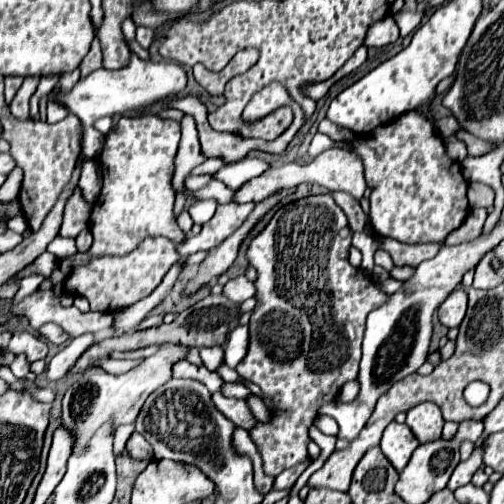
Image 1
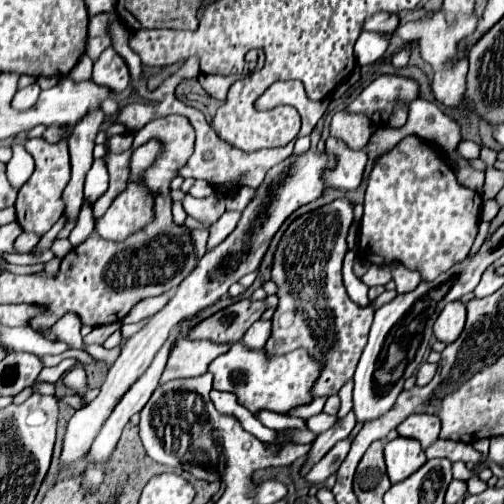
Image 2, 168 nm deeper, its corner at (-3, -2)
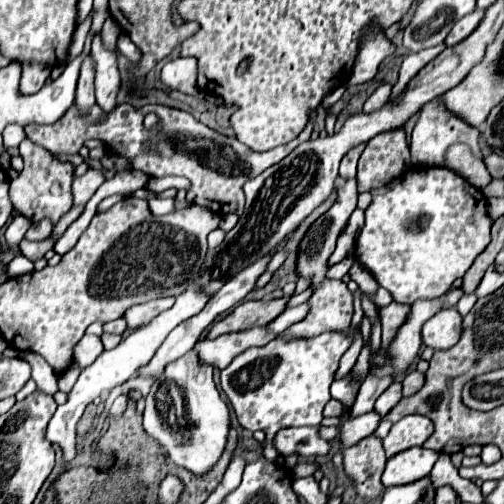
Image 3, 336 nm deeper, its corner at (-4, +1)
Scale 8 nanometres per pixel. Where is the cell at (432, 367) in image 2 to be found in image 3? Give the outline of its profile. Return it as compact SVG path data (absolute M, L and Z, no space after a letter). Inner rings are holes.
M413 370L407 374L402 381L402 393L404 397L411 396L420 390L425 382L425 376L418 370Z

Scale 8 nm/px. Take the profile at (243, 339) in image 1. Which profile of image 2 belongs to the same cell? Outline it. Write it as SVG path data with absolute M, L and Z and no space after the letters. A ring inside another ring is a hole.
M259 319L257 323L253 323L253 327L249 327L243 343L249 349L261 349L261 347L265 347L269 335L271 335L271 321L269 319Z

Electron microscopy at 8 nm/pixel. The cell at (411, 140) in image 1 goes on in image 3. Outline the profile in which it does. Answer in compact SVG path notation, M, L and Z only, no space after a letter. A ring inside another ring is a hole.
M410 166L402 176L398 176L398 180L392 180L382 188L374 188L372 202L366 208L366 224L356 240L354 256L364 268L368 268L368 272L372 272L380 286L392 292L396 302L412 304L416 300L442 296L456 278L462 278L472 266L474 258L490 242L490 226L492 218L488 216L482 190L450 168Z

